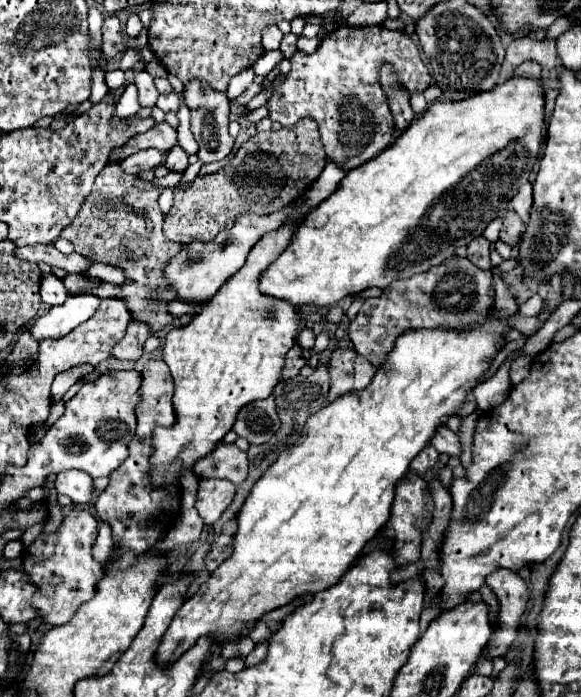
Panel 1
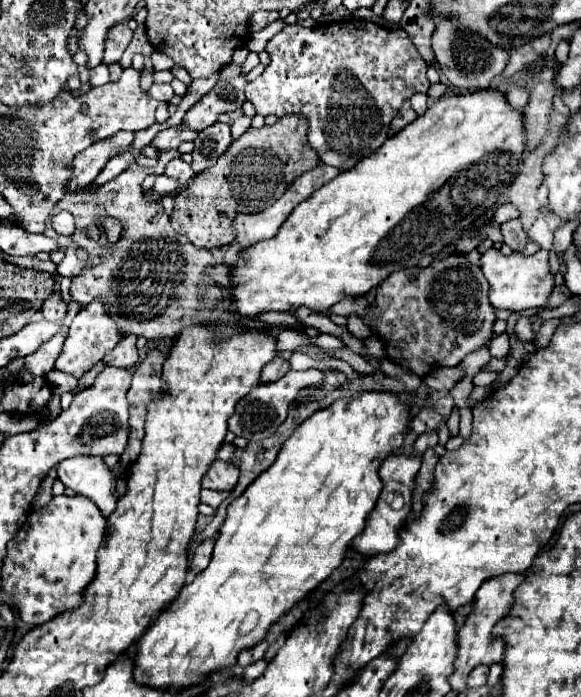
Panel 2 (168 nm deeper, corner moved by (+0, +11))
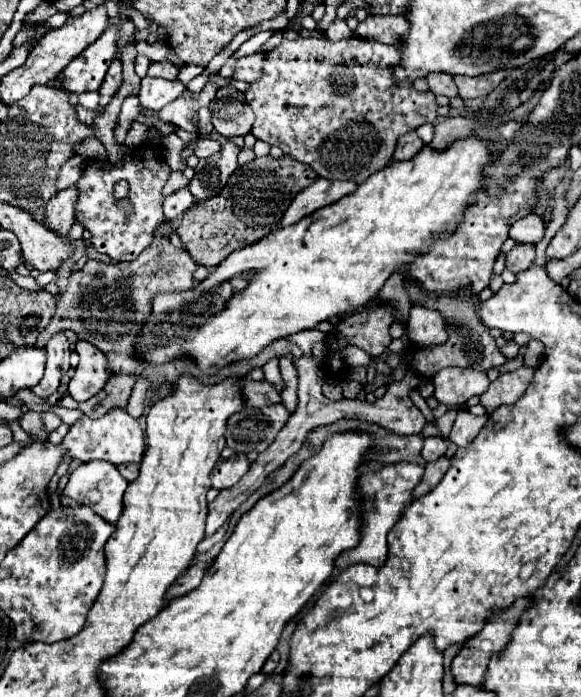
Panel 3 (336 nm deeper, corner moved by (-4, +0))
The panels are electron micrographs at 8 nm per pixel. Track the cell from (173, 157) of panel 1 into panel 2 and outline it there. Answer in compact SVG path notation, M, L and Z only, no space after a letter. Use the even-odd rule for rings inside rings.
M178 156L178 158L172 158L172 160L168 162L164 174L174 176L174 178L178 178L178 180L182 180L182 182L188 182L188 180L194 176L194 170L192 170L190 164L186 164L186 162Z

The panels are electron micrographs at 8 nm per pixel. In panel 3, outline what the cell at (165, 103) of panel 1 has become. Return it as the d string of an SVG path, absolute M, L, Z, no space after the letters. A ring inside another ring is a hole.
M146 76L141 79L140 91L138 93L140 105L146 109L162 109L166 103L174 101L182 95L186 87L183 83L174 80L169 81L161 78Z

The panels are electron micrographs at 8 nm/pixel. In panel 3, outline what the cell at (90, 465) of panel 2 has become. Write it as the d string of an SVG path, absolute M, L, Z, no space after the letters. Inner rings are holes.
M90 461L80 463L70 473L64 495L76 499L80 505L90 507L94 513L116 525L122 513L122 495L126 487L128 481L114 465Z

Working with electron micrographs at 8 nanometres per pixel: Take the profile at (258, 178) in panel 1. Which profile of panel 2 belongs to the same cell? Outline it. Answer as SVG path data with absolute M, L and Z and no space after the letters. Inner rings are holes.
M298 114L284 116L274 126L250 128L230 144L214 166L196 174L188 186L174 196L172 228L198 248L230 244L234 238L230 228L234 214L262 212L274 204L300 174L320 164L318 154L308 144L308 120Z

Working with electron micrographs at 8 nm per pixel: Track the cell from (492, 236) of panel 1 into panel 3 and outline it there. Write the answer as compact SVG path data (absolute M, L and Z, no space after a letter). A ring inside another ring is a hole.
M526 215L524 219L516 221L510 227L510 237L518 243L532 243L536 245L544 237L544 221L538 215Z

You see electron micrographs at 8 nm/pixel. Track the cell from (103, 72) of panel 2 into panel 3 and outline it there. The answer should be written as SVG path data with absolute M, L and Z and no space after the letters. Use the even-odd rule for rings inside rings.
M94 91L94 93L82 93L80 97L78 97L78 103L84 107L84 109L88 109L88 111L96 111L98 109L98 93Z

